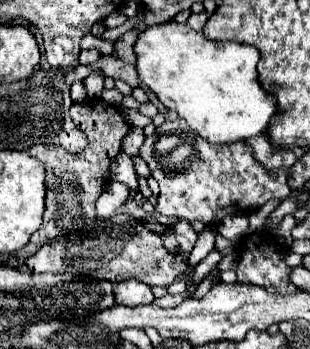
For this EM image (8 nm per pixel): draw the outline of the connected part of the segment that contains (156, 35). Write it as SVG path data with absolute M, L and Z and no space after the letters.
M165 22L147 28L139 36L139 40L135 42L135 54L135 66L141 82L155 92L155 96L161 100L165 108L177 112L193 132L197 132L211 144L235 144L259 134L267 134L271 118L279 112L277 96L273 96L259 84L257 62L260 60L260 52L255 46L207 40L201 32L195 32L187 24Z

